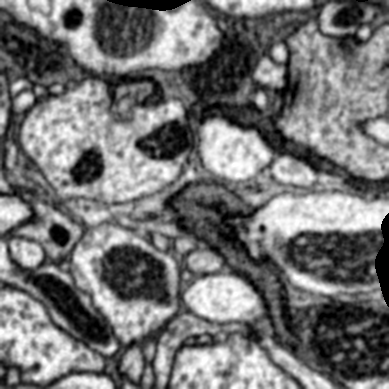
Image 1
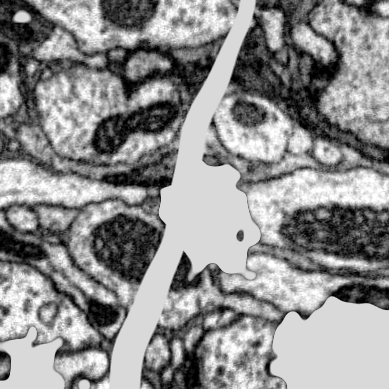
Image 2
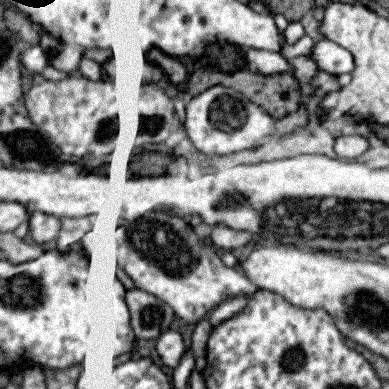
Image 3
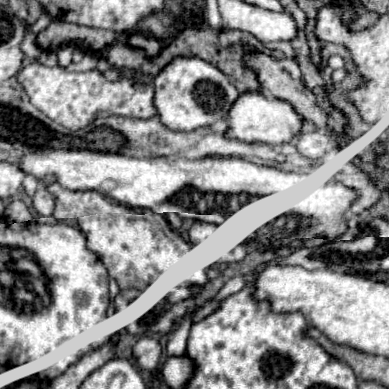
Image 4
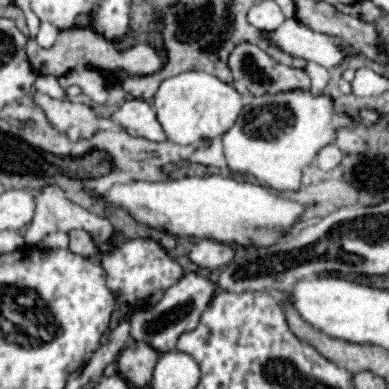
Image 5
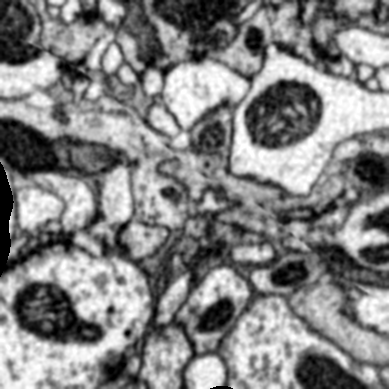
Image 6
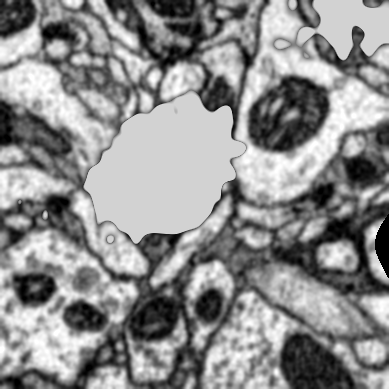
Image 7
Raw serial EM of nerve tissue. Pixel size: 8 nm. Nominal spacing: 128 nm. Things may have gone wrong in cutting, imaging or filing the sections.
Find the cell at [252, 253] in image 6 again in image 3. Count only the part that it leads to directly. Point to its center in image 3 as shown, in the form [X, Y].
[225, 238]

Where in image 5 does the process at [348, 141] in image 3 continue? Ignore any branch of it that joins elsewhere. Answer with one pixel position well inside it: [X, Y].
[330, 158]

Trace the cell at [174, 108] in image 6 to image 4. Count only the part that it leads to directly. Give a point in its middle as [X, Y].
[189, 93]

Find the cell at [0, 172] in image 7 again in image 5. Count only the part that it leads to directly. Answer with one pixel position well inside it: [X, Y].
[14, 209]

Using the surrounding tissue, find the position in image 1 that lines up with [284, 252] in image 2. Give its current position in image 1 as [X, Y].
[260, 270]

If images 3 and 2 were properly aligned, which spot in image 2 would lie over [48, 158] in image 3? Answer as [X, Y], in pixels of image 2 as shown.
[62, 153]

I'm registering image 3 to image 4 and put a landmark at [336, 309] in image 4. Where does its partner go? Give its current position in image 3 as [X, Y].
[354, 300]

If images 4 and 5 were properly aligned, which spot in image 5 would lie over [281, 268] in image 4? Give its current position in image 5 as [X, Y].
[266, 270]

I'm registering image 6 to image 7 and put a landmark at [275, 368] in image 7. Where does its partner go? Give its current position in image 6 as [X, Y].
[294, 380]

